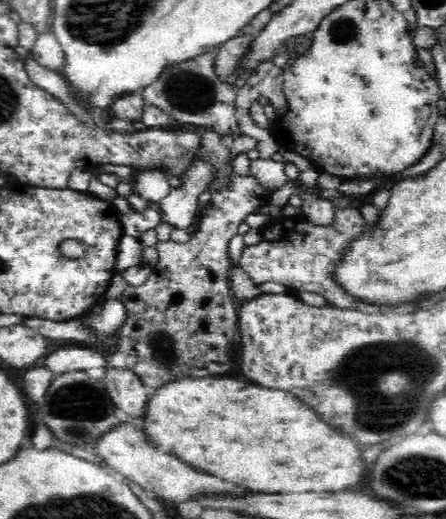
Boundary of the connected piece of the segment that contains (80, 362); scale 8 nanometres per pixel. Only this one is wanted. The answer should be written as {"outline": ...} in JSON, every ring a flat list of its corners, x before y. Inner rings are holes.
{"outline":[[68,347,68,349,54,351,52,355,47,354,40,364,50,368,55,374,107,367,106,359,102,354,78,347]]}

